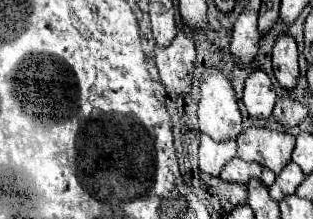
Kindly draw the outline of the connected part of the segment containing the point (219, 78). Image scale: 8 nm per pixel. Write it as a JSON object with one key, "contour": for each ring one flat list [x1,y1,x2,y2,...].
{"contour":[[205,68,199,100,199,130,215,142,237,138,243,132,241,112,229,78,217,68]]}

